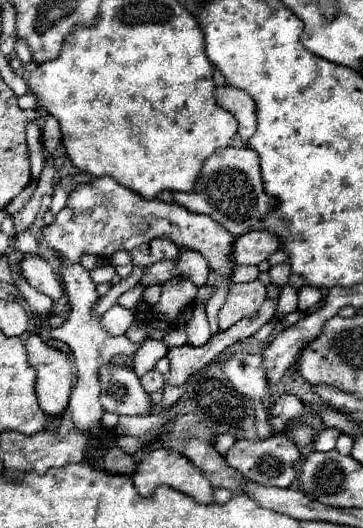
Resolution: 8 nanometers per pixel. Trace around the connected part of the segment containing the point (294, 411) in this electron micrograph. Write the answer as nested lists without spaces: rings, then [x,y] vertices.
[[[283,393],[277,397],[273,405],[273,417],[269,419],[269,423],[275,429],[275,433],[281,433],[283,425],[289,425],[291,421],[295,421],[297,417],[301,417],[301,413],[303,413],[303,403],[295,395]]]

